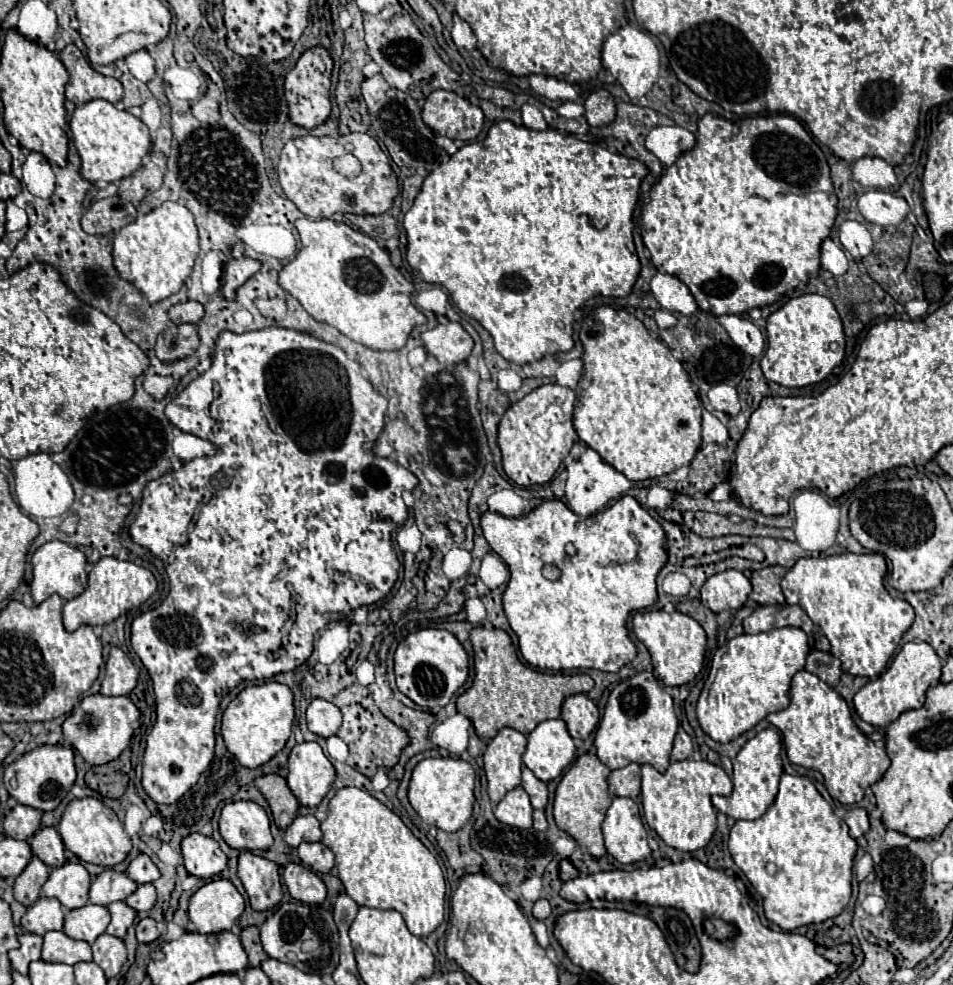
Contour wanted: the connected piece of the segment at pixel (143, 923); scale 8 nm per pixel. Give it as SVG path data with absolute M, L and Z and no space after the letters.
M141 918L137 924L137 940L147 944L147 942L157 940L157 936L159 936L159 930L155 926L155 920L153 918Z

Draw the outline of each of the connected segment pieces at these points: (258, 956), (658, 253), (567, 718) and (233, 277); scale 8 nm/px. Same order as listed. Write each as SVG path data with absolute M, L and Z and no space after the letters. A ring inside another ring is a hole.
M247 926L241 930L241 942L243 942L243 948L249 956L249 966L259 966L261 960L265 960L265 950L261 946L261 940L259 940L259 928L257 926Z
M705 114L699 120L697 130L697 144L689 152L681 154L681 158L665 170L665 176L659 178L659 182L649 192L651 202L644 206L641 213L642 239L647 250L651 252L651 262L659 272L677 276L687 288L691 290L693 298L697 300L697 306L705 312L711 312L713 316L723 314L745 314L749 308L755 306L767 306L779 300L787 290L797 288L799 282L807 282L811 276L819 272L819 248L821 242L831 234L831 226L837 216L837 196L833 192L831 176L829 176L829 164L825 160L825 154L817 146L817 142L807 134L803 124L787 114L773 114L773 116L755 116L755 118L743 118L737 122Z
M585 694L569 696L561 708L561 720L573 738L585 740L599 722L599 710Z
M233 258L227 268L225 268L225 276L223 276L223 296L227 300L233 300L237 286L241 286L249 276L253 276L257 270L261 268L261 262L251 260L251 258Z

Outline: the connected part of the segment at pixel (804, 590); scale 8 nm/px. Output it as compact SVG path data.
M837 554L825 558L801 558L795 562L793 568L781 578L781 588L785 594L787 604L801 606L813 624L819 624L827 640L831 642L831 654L841 660L845 672L853 676L867 676L877 678L885 668L891 656L895 654L903 632L913 624L913 608L909 602L901 598L893 598L885 586L883 576L887 572L885 558L881 554Z

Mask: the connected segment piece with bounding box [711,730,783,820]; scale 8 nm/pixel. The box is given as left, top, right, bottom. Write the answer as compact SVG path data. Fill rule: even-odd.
M763 730L753 736L733 760L733 792L729 796L713 796L713 806L735 820L755 820L765 814L777 796L781 766L781 736L775 730Z

